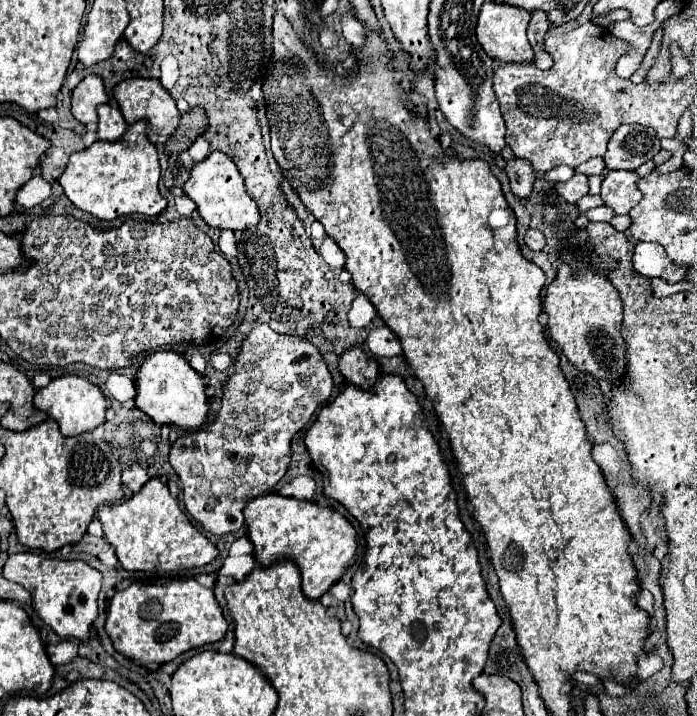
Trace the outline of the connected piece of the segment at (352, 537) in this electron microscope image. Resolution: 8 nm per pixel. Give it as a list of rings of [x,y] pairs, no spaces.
[[[278,493],[260,495],[246,503],[246,533],[254,543],[254,557],[270,567],[282,559],[294,561],[302,573],[302,593],[308,599],[320,599],[344,575],[348,561],[357,550],[356,529],[336,509],[322,509],[312,501],[298,501]]]

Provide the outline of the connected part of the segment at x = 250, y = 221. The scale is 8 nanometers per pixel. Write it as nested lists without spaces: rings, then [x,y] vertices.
[[[220,151],[210,153],[210,157],[206,157],[204,161],[194,165],[194,169],[190,173],[190,179],[184,185],[184,193],[196,203],[200,217],[210,227],[236,231],[236,229],[246,229],[250,225],[256,225],[260,221],[258,205],[246,193],[244,179],[242,179],[236,163],[228,155],[224,155]]]

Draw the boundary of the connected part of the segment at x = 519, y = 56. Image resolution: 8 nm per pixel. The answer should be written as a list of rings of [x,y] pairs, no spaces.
[[[486,1],[482,5],[482,11],[478,15],[478,25],[476,25],[476,37],[484,51],[492,57],[498,59],[500,63],[532,63],[534,53],[526,37],[526,27],[530,23],[530,13],[516,9],[512,5],[496,5],[492,1]]]

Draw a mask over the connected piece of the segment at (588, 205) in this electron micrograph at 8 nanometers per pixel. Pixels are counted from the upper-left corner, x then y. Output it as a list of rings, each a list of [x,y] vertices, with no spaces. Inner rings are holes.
[[[584,195],[578,201],[578,209],[580,211],[588,211],[588,209],[594,209],[594,207],[600,207],[600,205],[604,205],[604,201],[602,201],[600,195]]]

